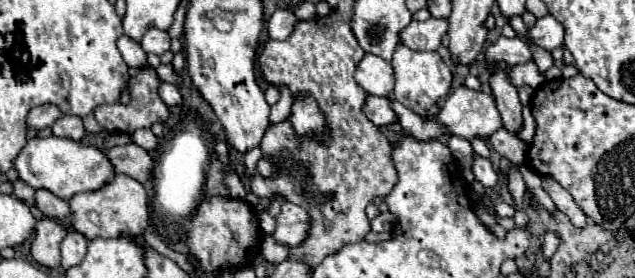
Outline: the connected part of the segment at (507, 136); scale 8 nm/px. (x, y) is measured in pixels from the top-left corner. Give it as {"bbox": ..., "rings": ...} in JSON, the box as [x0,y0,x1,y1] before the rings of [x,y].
{"bbox":[490,129,526,165],"rings":[[[498,129],[494,135],[490,135],[490,145],[496,153],[506,157],[514,165],[522,165],[526,159],[526,143],[522,143],[516,135],[508,133],[506,129]]]}

